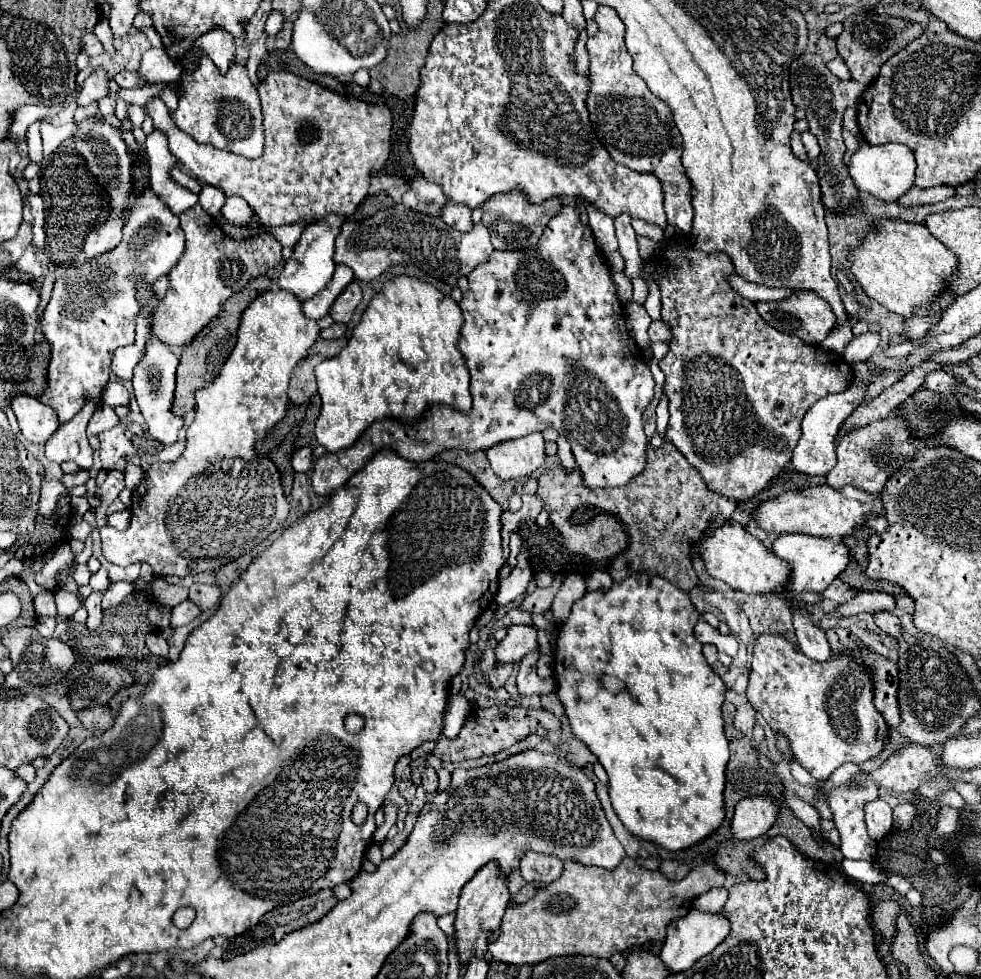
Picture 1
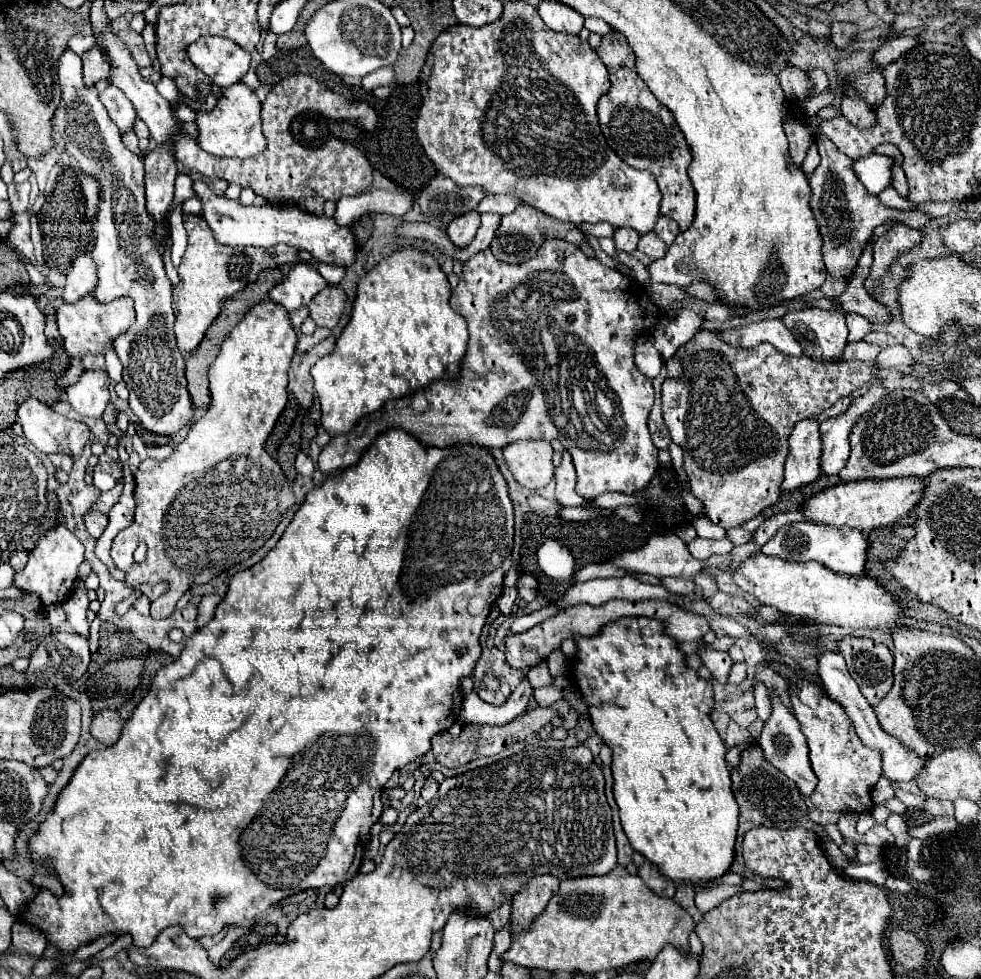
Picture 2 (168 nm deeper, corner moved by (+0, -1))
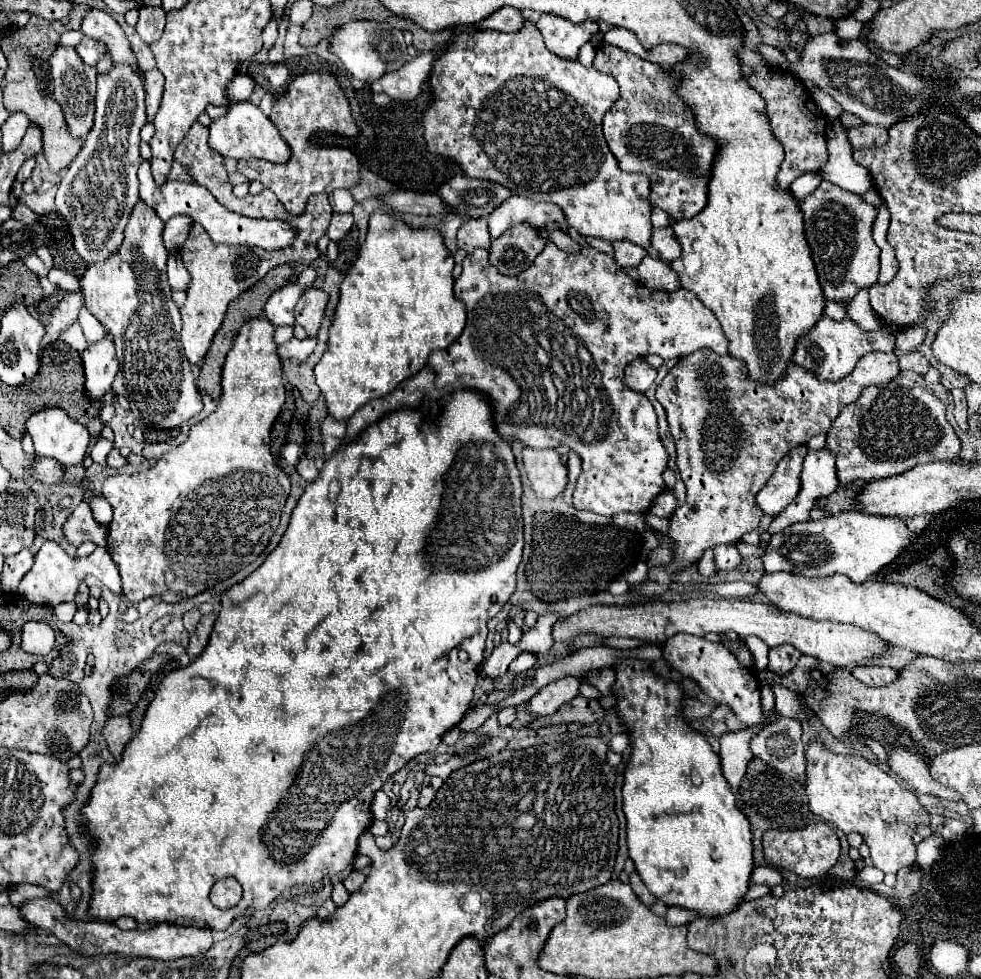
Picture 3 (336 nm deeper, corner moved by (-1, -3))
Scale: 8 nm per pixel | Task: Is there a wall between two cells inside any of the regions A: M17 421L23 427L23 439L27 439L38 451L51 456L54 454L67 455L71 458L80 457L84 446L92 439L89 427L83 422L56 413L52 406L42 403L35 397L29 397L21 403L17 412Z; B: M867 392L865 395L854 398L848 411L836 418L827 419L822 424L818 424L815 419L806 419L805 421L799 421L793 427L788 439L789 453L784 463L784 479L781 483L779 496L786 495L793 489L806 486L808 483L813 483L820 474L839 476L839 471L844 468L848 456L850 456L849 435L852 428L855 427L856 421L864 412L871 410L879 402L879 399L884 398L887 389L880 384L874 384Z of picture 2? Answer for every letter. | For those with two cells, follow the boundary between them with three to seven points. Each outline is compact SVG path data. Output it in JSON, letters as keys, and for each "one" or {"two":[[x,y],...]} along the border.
{"A":"one","B":{"two":[[819,424],[821,447],[819,471],[821,473]]}}

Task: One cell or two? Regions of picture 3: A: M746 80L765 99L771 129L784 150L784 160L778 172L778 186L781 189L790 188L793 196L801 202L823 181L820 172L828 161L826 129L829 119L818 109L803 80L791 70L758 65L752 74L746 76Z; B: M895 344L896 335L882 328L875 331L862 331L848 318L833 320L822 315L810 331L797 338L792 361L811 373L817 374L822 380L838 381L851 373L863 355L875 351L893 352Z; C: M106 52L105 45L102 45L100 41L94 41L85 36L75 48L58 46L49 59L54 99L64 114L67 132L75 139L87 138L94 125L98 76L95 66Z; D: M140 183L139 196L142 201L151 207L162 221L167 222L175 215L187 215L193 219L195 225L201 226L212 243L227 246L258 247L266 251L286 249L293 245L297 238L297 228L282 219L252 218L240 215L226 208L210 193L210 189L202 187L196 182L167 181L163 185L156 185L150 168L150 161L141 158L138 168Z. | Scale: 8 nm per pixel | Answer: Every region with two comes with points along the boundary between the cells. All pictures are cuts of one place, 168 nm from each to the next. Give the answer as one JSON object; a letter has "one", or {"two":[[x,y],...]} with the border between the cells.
{"A":{"two":[[819,172],[804,172],[790,187]]},"B":"one","C":{"two":[[74,48],[78,56],[86,64],[94,66]]},"D":"one"}

